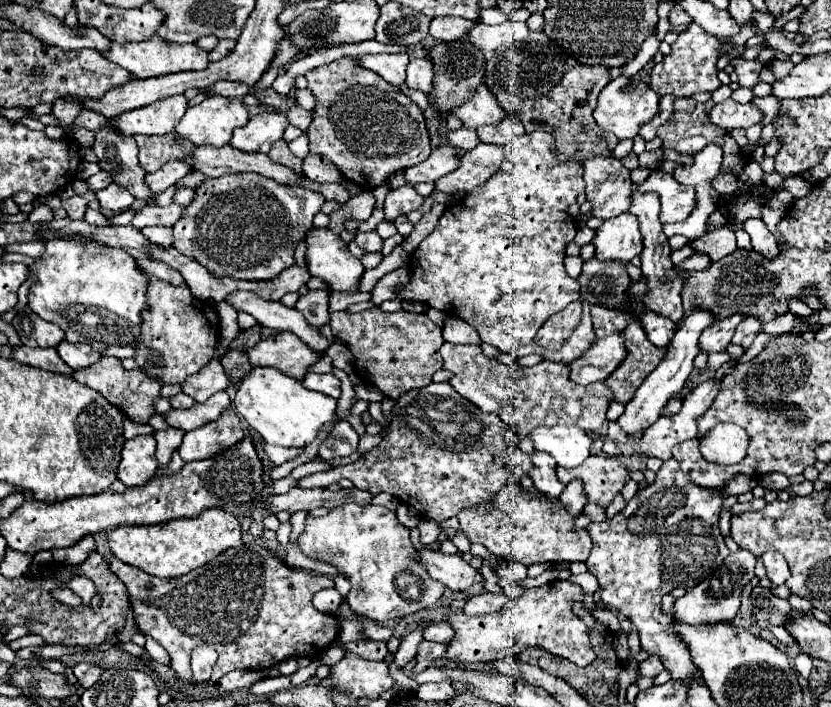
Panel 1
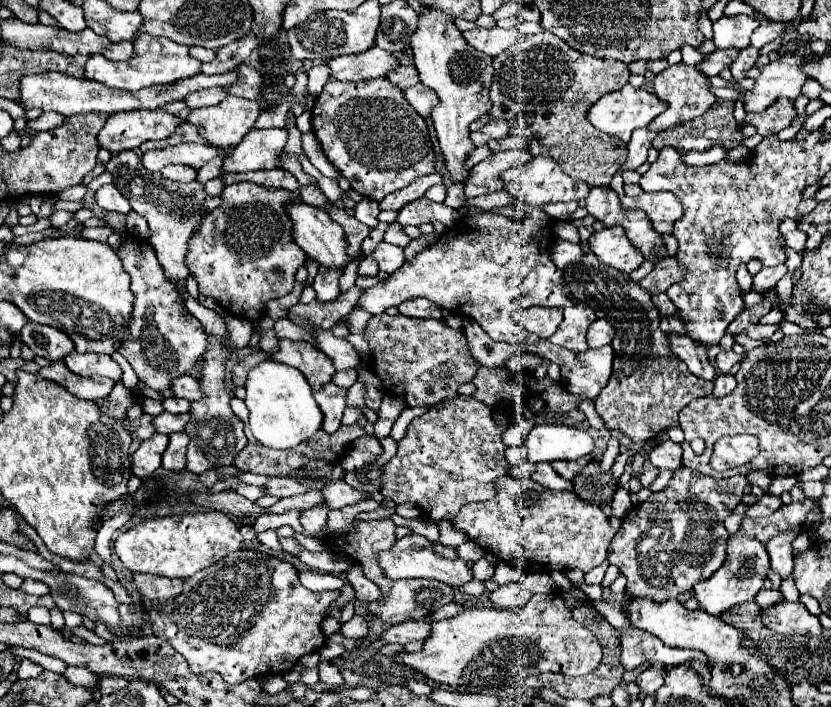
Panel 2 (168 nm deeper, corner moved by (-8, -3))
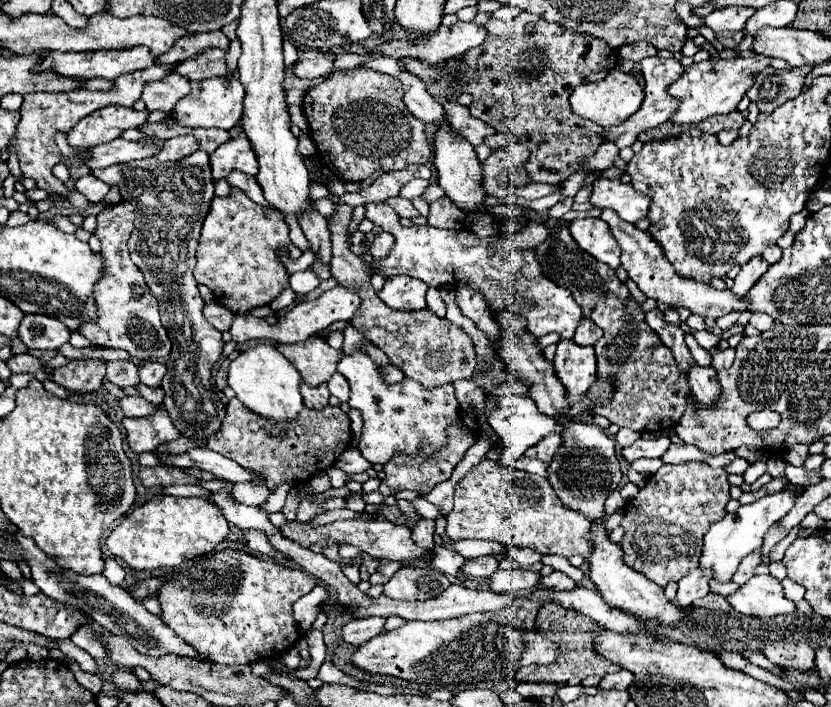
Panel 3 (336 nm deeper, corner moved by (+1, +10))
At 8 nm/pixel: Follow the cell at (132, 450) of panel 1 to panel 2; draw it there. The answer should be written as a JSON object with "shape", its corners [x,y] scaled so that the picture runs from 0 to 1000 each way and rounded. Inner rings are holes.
{"shape":[[[187,612],[177,624],[170,624],[167,635],[160,644],[160,669],[167,678],[182,675],[184,666],[189,666],[194,661],[194,646],[196,646],[201,629],[203,629],[203,618],[191,615],[191,612]]]}

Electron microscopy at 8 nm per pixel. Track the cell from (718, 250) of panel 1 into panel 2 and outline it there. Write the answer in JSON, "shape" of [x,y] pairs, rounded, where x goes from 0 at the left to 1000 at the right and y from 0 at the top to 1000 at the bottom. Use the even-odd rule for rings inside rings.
{"shape":[[[893,372],[886,386],[886,395],[894,416],[904,410],[905,393],[906,390],[904,390],[904,388],[899,383],[898,373]]]}

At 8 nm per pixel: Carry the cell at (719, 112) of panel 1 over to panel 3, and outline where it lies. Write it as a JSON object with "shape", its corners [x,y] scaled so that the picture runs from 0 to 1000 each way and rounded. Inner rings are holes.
{"shape":[[[922,96],[912,105],[912,113],[900,130],[900,139],[912,150],[915,158],[929,161],[939,147],[943,147],[946,141],[955,141],[955,136],[963,133],[968,110],[975,99],[977,96]]]}

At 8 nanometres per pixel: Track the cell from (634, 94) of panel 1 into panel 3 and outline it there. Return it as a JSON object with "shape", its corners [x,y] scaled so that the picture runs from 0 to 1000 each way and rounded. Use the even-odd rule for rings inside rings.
{"shape":[[[744,96],[734,99],[729,105],[727,113],[722,116],[708,116],[708,119],[698,119],[691,133],[686,136],[686,150],[688,150],[688,158],[705,167],[705,170],[712,170],[727,181],[732,178],[739,178],[739,175],[746,175],[748,170],[753,170],[758,161],[763,161],[770,147],[775,141],[775,127],[770,124],[770,119],[765,116],[765,110],[761,105],[751,105],[746,102]]]}

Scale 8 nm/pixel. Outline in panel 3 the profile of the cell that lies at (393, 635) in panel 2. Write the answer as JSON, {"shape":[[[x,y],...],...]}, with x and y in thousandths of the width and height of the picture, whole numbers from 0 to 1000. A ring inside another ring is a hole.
{"shape":[[[436,874],[436,877],[421,877],[412,888],[412,900],[419,911],[438,911],[455,900],[465,883],[465,874]]]}

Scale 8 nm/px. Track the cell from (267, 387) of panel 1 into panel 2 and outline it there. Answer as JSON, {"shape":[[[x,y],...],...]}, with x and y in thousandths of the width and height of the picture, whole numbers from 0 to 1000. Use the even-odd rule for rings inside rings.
{"shape":[[[329,508],[314,511],[304,519],[295,539],[295,573],[300,579],[300,601],[307,621],[326,635],[353,635],[360,627],[377,618],[386,607],[389,584],[377,564],[377,550],[372,547],[365,528],[343,513]]]}

